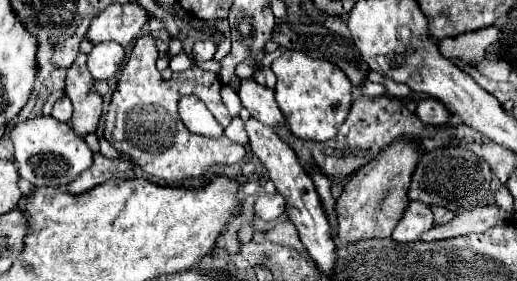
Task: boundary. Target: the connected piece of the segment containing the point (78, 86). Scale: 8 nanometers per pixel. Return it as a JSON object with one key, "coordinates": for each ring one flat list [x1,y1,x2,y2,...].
{"coordinates":[[79,53,79,57,73,61,73,65,67,71,65,81,65,95,73,103,73,119,71,127,81,137,87,133,93,133,97,129,101,111,103,111,103,99,93,89,93,77,87,69,87,55]]}

